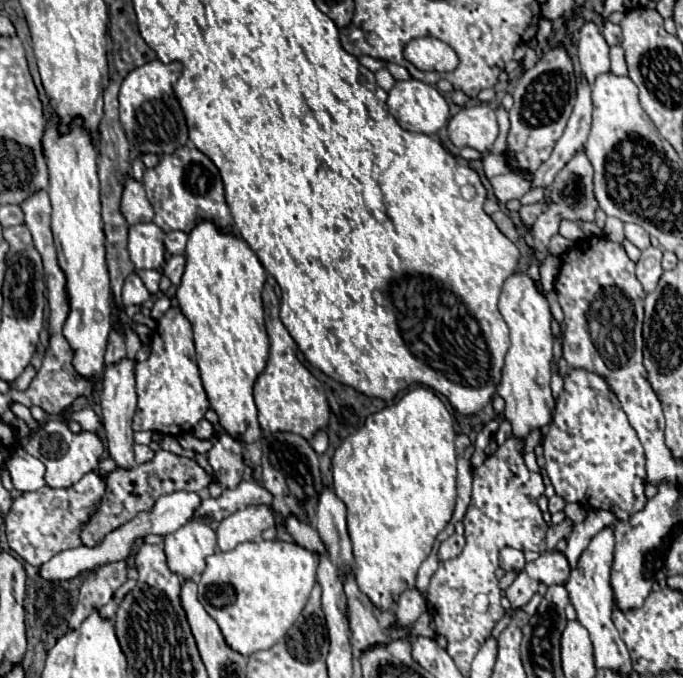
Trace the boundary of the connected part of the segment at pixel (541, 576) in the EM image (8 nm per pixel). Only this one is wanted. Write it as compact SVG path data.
M545 551L535 561L527 563L525 573L545 585L565 585L569 579L569 563L559 551Z

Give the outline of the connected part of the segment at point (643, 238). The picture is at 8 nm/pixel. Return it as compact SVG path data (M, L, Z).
M625 223L625 237L633 245L637 245L639 249L647 249L649 247L649 233L637 223Z

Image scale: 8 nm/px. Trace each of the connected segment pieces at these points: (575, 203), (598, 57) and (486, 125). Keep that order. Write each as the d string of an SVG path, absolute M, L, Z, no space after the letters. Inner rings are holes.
M577 153L567 165L565 169L561 169L561 173L555 177L551 189L551 199L553 205L547 205L547 209L543 211L543 215L537 217L535 225L533 225L533 239L535 239L535 257L539 261L543 261L549 255L549 239L553 235L557 235L557 227L561 219L569 219L569 221L593 221L593 211L597 207L597 199L593 197L593 167L587 159L585 153Z
M585 23L581 27L579 63L589 85L593 85L597 75L609 73L609 45L595 23Z
M475 105L463 107L457 115L453 115L447 131L455 147L471 147L479 153L487 153L493 149L499 127L495 111L489 105Z

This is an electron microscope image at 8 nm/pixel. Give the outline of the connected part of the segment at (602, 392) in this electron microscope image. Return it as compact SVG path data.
M569 369L565 377L565 387L557 399L553 423L543 441L545 447L545 471L555 487L557 495L561 495L567 503L579 503L583 507L611 511L619 521L627 521L633 513L641 511L647 503L645 497L645 455L643 445L629 425L625 411L619 405L619 399L609 389L607 381L585 369Z

